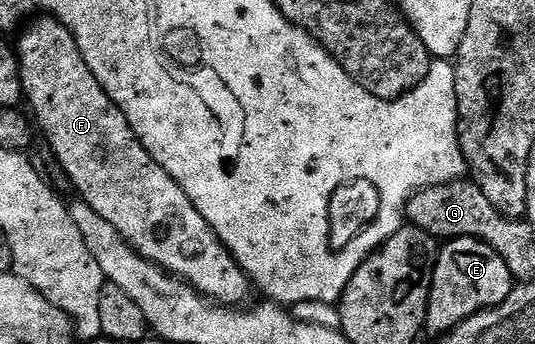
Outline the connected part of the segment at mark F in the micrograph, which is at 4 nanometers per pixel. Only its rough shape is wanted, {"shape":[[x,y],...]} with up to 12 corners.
{"shape":[[69,28],[17,41],[76,195],[218,305],[251,279],[145,152]]}

